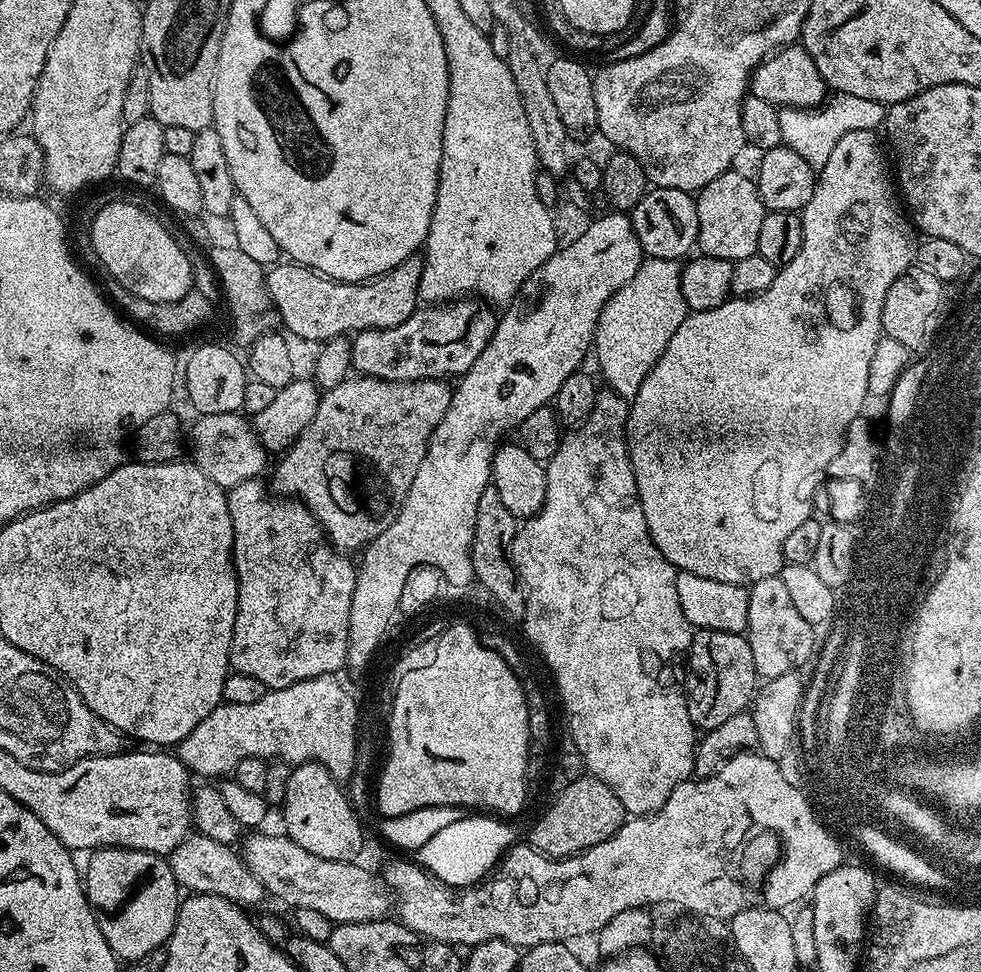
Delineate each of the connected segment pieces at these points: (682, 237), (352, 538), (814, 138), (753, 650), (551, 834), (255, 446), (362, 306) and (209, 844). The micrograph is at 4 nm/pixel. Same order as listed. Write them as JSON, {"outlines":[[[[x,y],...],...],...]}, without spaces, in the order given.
{"outlines":[[[[653,187],[644,193],[641,200],[633,206],[630,219],[632,229],[642,246],[645,257],[654,260],[683,261],[697,247],[698,210],[696,201],[689,193],[682,190]]],[[[349,375],[347,380],[338,382],[338,386],[327,389],[321,395],[318,414],[314,414],[314,422],[310,422],[310,426],[306,426],[304,433],[292,444],[289,444],[283,455],[279,457],[281,460],[276,464],[276,473],[272,476],[273,485],[271,484],[271,487],[273,489],[276,487],[281,492],[281,494],[279,493],[281,497],[295,498],[305,508],[309,508],[315,514],[316,521],[323,528],[324,535],[328,537],[333,548],[341,550],[367,548],[374,542],[374,538],[378,538],[378,534],[382,534],[382,530],[386,530],[386,526],[390,526],[390,522],[394,522],[394,518],[398,518],[398,514],[410,494],[410,482],[414,482],[414,474],[418,474],[418,466],[422,466],[422,458],[426,458],[430,438],[434,434],[438,422],[442,422],[446,410],[452,405],[453,389],[447,388],[444,384],[447,383],[443,379],[398,382],[397,380],[380,380],[377,376]]],[[[836,94],[818,108],[780,108],[778,126],[782,126],[783,147],[794,150],[794,154],[802,154],[802,158],[806,158],[812,169],[819,170],[822,166],[826,166],[842,134],[850,134],[850,130],[876,132],[883,125],[885,115],[885,105],[870,102],[870,98]]],[[[771,576],[762,578],[754,582],[748,588],[748,597],[750,598],[750,618],[748,619],[748,645],[750,654],[754,654],[754,666],[756,667],[757,677],[764,680],[773,680],[778,678],[778,674],[786,674],[803,669],[803,664],[813,659],[814,653],[818,648],[818,638],[816,640],[817,629],[794,607],[794,602],[787,592],[786,586],[782,583],[780,576]]],[[[581,780],[564,792],[559,803],[544,816],[534,832],[526,832],[526,840],[544,856],[575,856],[590,846],[598,846],[598,842],[606,842],[606,838],[613,836],[624,825],[625,819],[626,813],[618,798],[612,797],[612,793],[601,784]]],[[[231,412],[230,414],[206,414],[205,416],[197,415],[196,421],[190,424],[190,452],[192,448],[191,459],[200,467],[202,474],[210,478],[222,489],[230,489],[242,482],[243,480],[254,480],[261,475],[260,471],[264,468],[264,456],[266,449],[256,437],[256,429],[250,423],[247,415],[240,412]]],[[[414,255],[406,262],[394,266],[394,270],[363,284],[333,280],[330,276],[321,276],[313,268],[291,262],[281,262],[269,267],[266,275],[268,293],[272,305],[280,315],[280,324],[288,327],[287,331],[296,340],[323,342],[371,328],[393,328],[406,322],[406,318],[418,311],[421,303],[420,279],[423,270],[423,259]]],[[[190,834],[181,844],[176,845],[173,852],[167,853],[166,859],[177,884],[189,893],[218,894],[241,906],[256,904],[260,899],[265,899],[266,891],[262,882],[254,878],[250,866],[233,845]]]]}

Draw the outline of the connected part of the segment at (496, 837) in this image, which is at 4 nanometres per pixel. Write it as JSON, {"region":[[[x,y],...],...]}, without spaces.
{"region":[[[472,814],[437,832],[417,851],[420,866],[429,875],[456,887],[479,883],[517,841],[515,830],[507,821],[486,814]]]}

